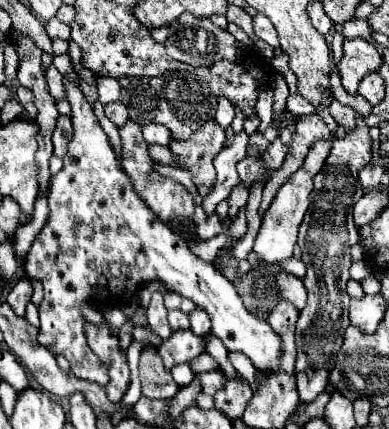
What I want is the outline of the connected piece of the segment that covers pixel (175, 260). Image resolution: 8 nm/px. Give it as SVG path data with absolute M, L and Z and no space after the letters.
M64 80L66 96L72 106L72 126L74 136L68 144L68 154L64 158L64 168L52 176L50 190L48 190L48 206L50 214L42 228L42 232L32 242L32 248L28 250L26 258L26 274L30 278L36 278L44 286L44 300L40 304L40 336L38 342L52 350L52 354L62 354L68 358L70 368L76 378L84 378L88 382L96 382L100 386L106 386L108 382L108 370L102 362L98 362L98 356L90 350L84 336L84 318L80 312L82 302L94 302L94 304L128 304L132 298L136 298L148 282L160 280L168 286L168 290L174 290L182 294L184 298L190 298L196 306L202 306L212 320L212 332L224 342L224 346L232 352L246 354L252 364L260 370L276 368L278 356L280 356L280 338L270 330L268 322L250 314L246 306L242 304L242 298L238 296L236 288L216 270L210 262L200 260L188 250L186 240L176 234L170 226L166 226L154 212L138 198L134 192L130 178L124 174L122 168L116 164L116 154L112 146L108 144L106 132L100 128L98 118L94 116L90 104L86 102L82 90Z

